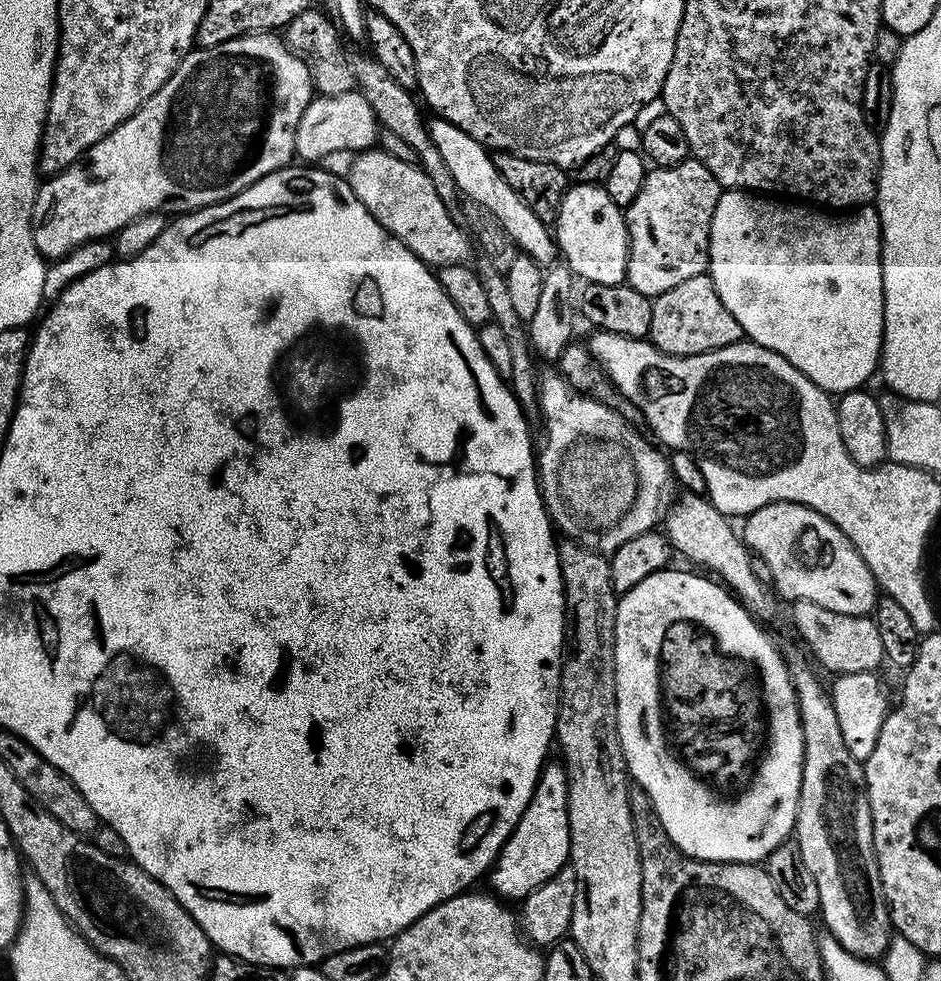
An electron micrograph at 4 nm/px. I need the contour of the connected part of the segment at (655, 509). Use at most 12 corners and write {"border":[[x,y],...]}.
{"border":[[563,376],[539,381],[553,529],[610,554],[653,531],[669,457]]}

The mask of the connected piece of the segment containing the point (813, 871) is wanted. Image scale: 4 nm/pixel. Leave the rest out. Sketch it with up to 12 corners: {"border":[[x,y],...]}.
{"border":[[791,661],[804,751],[794,839],[827,935],[883,957],[864,766]]}

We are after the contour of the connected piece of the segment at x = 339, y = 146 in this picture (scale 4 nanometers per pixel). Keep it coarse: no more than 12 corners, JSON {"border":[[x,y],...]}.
{"border":[[359,90],[317,95],[298,122],[296,156],[365,151],[378,121]]}

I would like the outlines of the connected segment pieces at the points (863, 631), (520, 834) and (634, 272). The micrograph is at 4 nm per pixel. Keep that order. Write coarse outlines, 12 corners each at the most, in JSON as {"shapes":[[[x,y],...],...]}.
{"shapes":[[[791,601],[792,624],[831,674],[885,663],[871,615]],[[540,769],[532,801],[490,869],[523,901],[569,863],[568,770]],[[653,167],[624,212],[626,283],[658,297],[708,272],[721,187]]]}

